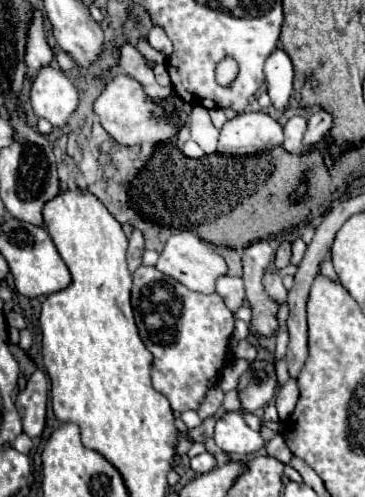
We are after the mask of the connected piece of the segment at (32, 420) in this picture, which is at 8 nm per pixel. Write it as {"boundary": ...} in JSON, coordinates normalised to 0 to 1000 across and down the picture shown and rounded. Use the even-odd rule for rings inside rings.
{"boundary":[[[96,746],[74,779],[47,795],[47,827],[63,847],[63,871],[79,879],[107,879],[123,859],[129,831],[129,755],[118,746]]]}

